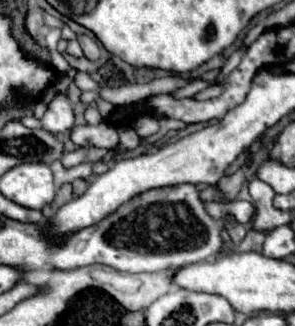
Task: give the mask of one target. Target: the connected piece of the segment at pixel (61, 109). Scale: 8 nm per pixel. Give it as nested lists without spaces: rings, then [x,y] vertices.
[[[65,92],[55,94],[55,98],[47,106],[47,112],[41,118],[41,124],[51,134],[59,134],[59,132],[73,128],[75,114],[73,114],[73,106],[69,102],[69,96]]]

